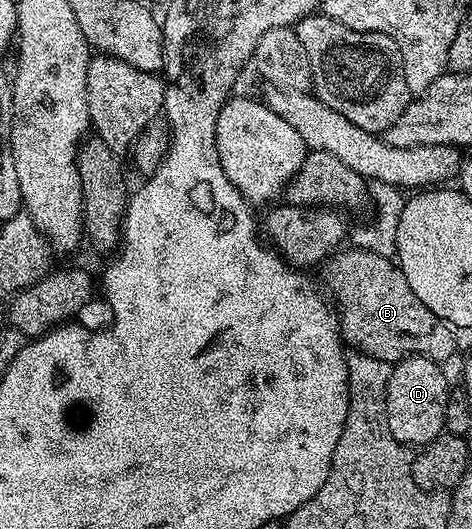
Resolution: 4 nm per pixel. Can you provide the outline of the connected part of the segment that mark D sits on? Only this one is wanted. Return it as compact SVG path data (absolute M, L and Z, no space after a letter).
M403 358L391 369L386 389L386 423L392 436L404 447L421 448L442 437L445 431L445 402L450 390L441 365L430 358Z

